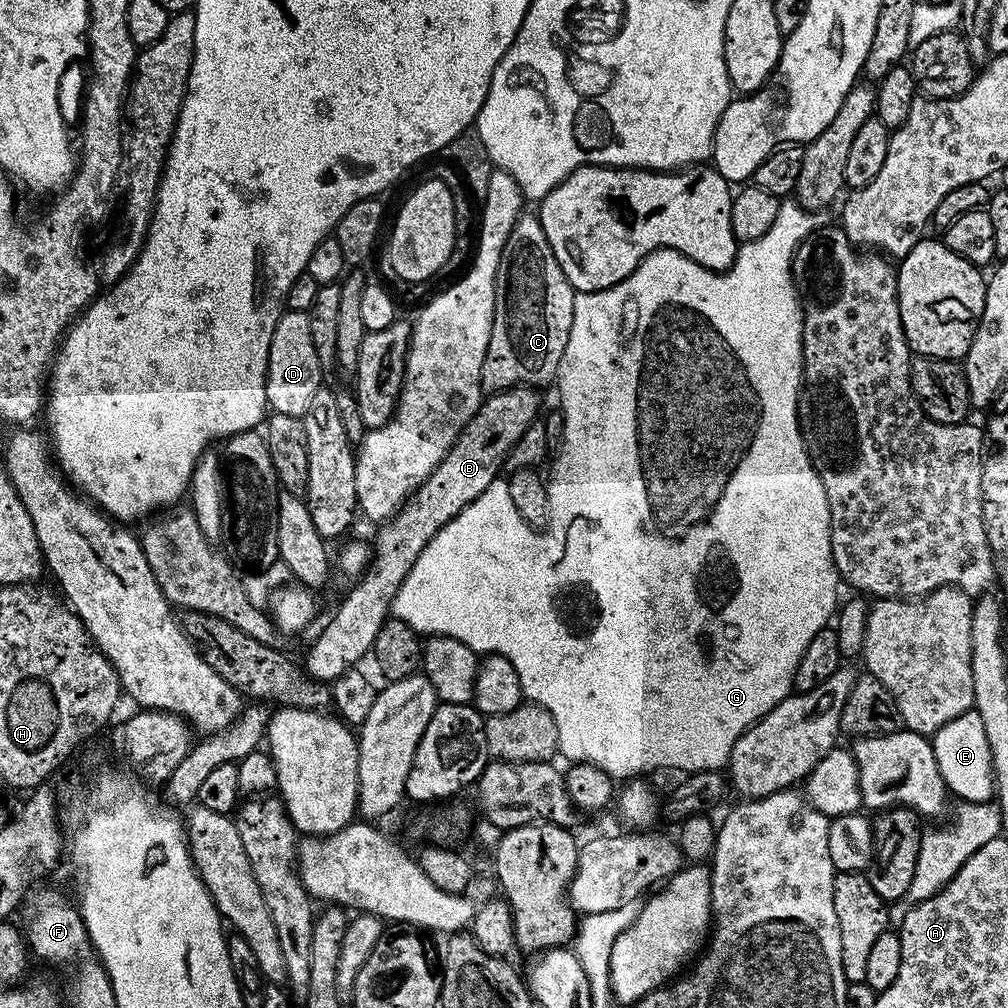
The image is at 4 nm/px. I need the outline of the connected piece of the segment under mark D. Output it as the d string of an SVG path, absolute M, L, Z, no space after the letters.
M285 311L274 326L274 338L270 338L266 378L268 408L272 412L302 418L306 414L306 406L310 403L310 398L314 398L314 390L322 387L320 375L322 369L318 362L318 354L314 350L314 338L310 338L308 313Z

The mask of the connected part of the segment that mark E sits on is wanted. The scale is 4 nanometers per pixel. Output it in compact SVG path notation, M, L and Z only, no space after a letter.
M975 710L954 718L954 722L946 722L946 726L942 726L942 730L938 730L930 739L938 770L953 797L960 796L956 798L969 803L983 803L993 799L990 747L982 718Z

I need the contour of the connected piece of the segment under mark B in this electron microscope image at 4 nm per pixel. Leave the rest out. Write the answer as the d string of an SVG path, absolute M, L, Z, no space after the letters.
M521 386L491 393L462 429L456 445L448 451L442 463L416 487L392 519L379 525L374 555L364 575L345 594L344 601L329 618L324 633L309 646L308 657L302 661L303 671L313 681L333 682L348 669L355 669L360 664L359 660L371 653L378 630L382 630L384 621L389 619L392 600L406 574L410 574L418 554L422 554L430 538L434 538L446 522L474 502L474 498L478 498L490 482L498 479L504 468L504 459L518 438L522 438L528 427L537 423L541 412L540 396L536 392L539 391L535 387Z

